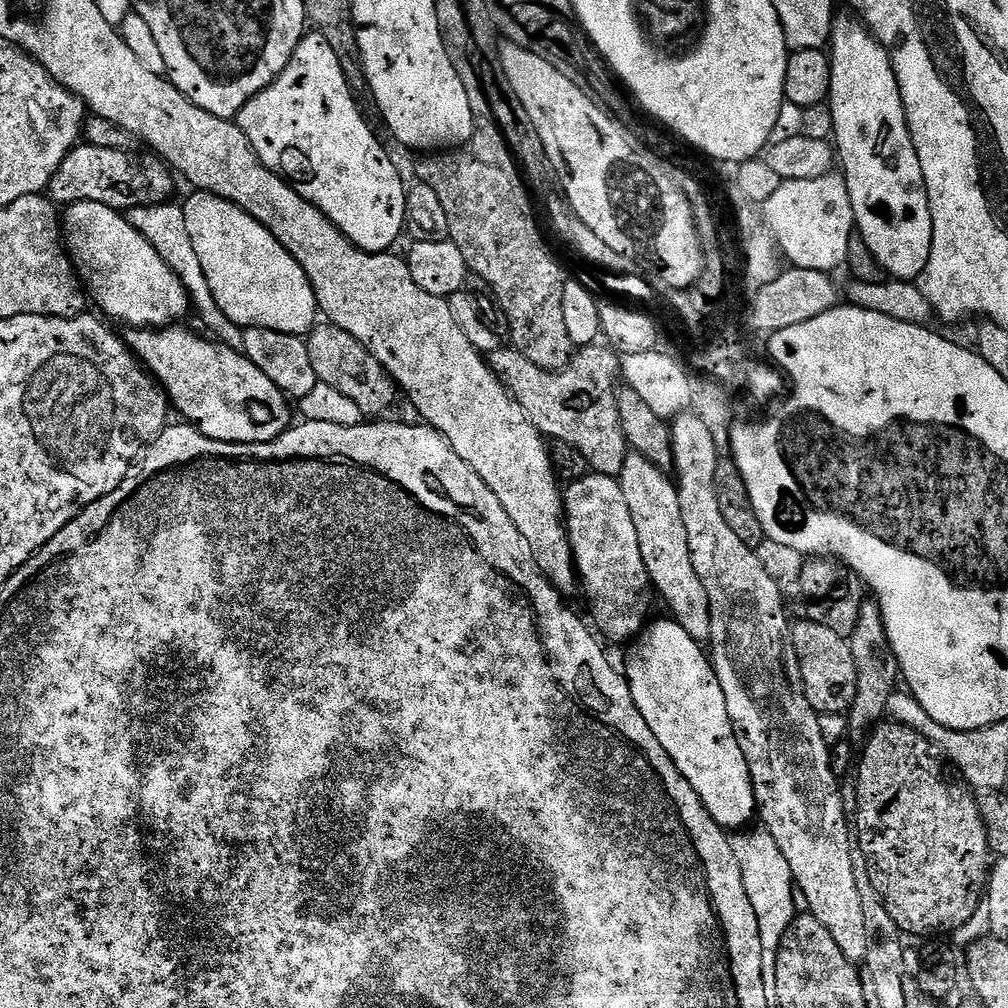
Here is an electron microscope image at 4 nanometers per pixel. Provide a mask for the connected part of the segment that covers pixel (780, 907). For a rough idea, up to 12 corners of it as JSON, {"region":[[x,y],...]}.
{"region":[[764,827],[731,841],[762,938],[762,982],[798,915],[790,862]]}

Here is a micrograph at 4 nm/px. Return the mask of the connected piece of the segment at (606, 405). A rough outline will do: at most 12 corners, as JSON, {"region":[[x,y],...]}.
{"region":[[511,346],[488,367],[540,435],[619,477],[617,353],[584,346],[559,372]]}

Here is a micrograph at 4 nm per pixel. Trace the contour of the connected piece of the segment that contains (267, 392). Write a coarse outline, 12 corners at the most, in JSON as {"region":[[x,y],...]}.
{"region":[[184,326],[126,343],[206,438],[261,444],[289,397],[241,353]]}

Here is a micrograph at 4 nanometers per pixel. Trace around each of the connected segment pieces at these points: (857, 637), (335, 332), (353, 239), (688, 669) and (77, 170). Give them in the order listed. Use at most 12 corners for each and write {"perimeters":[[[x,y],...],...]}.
{"perimeters":[[[864,603],[847,641],[858,690],[846,740],[863,746],[885,719],[900,667],[879,604]],[[327,322],[306,337],[317,381],[368,418],[398,388],[378,358]],[[321,32],[234,118],[351,244],[388,252],[406,183]],[[676,620],[635,637],[626,679],[714,822],[756,795],[709,653]],[[81,143],[47,187],[60,206],[167,203],[174,174],[150,152]]]}

